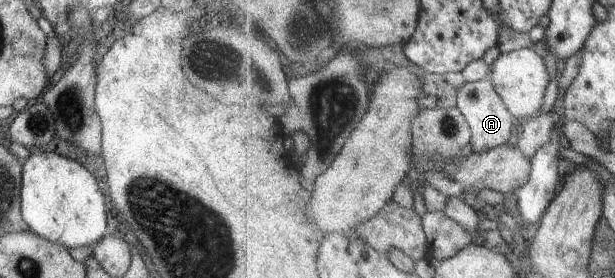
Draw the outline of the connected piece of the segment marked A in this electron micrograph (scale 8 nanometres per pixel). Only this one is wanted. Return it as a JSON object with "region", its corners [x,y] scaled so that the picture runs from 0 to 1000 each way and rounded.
{"region":[[[797,284],[787,291],[759,295],[743,342],[741,392],[753,406],[766,457],[766,540],[771,547],[787,547],[792,536],[802,536],[815,522],[823,522],[824,507],[836,486],[842,457],[841,428],[831,410],[831,399],[821,381],[818,356],[808,338]]]}

